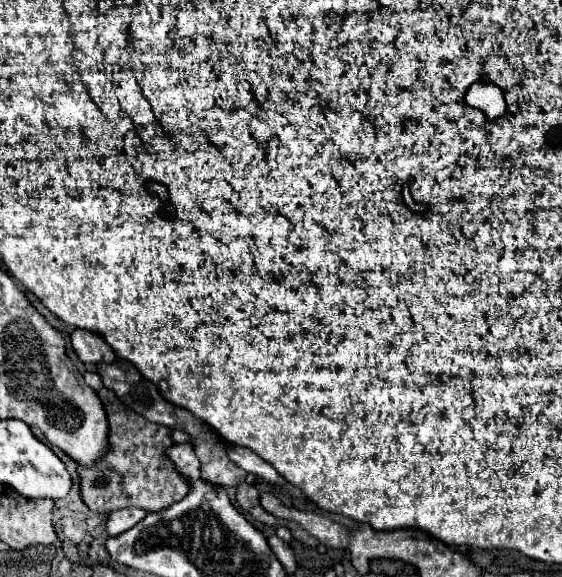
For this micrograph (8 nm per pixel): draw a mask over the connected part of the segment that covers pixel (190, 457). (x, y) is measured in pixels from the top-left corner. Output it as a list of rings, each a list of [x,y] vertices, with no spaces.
[[[177,443],[167,451],[167,457],[173,461],[173,465],[183,473],[187,479],[197,481],[199,479],[199,459],[193,451],[191,443]]]

